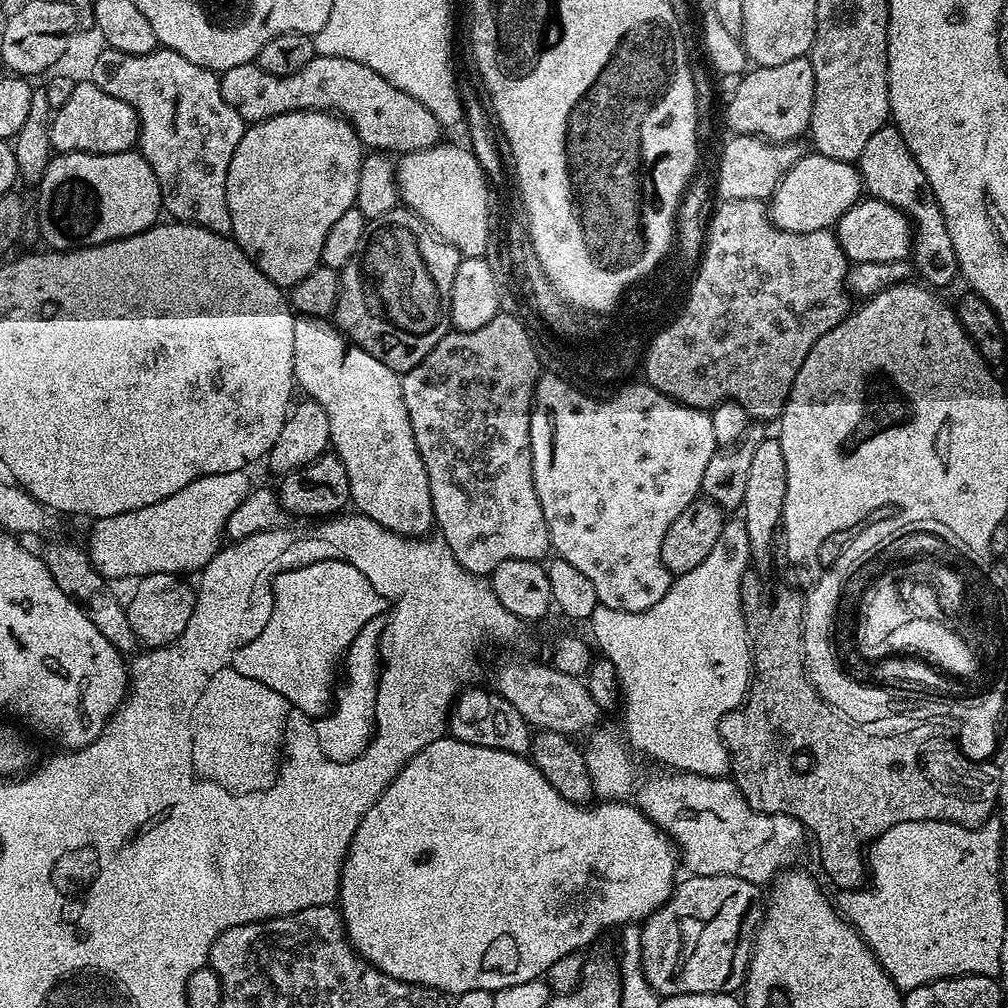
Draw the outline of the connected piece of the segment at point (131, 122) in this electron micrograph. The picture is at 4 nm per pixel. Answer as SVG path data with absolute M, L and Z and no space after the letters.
M81 79L74 86L74 94L66 106L55 109L48 129L50 142L57 153L89 152L98 154L118 154L131 152L137 147L140 139L140 118L134 106L122 102L122 98L114 98L114 94L106 94L91 79Z

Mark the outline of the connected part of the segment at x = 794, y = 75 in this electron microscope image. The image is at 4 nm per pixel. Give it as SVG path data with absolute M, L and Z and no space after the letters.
M799 56L790 62L782 62L782 66L766 66L765 68L759 66L753 67L751 70L745 71L743 75L739 77L738 83L740 83L740 85L733 90L732 97L728 100L728 124L733 128L731 130L733 133L759 136L769 142L796 142L801 139L799 137L800 135L805 135L805 133L808 132L808 123L812 117L812 111L814 110L814 66L808 56Z

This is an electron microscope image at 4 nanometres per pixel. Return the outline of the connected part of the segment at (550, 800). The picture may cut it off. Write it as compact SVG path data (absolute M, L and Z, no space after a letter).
M441 738L430 742L430 746L410 758L394 782L386 786L378 802L366 810L362 822L358 822L358 830L344 860L344 871L340 874L338 911L344 920L348 941L356 953L378 970L390 974L390 978L420 984L424 988L436 988L445 994L470 990L486 990L495 994L503 988L541 979L548 973L550 966L558 962L558 958L579 953L579 948L594 943L607 928L615 924L632 926L635 920L647 920L672 897L672 890L678 883L676 864L678 868L678 852L672 841L654 822L650 822L650 818L646 818L646 814L640 812L635 803L610 800L596 802L591 806L575 804L562 798L562 794L558 794L558 790L546 782L544 775L527 755Z

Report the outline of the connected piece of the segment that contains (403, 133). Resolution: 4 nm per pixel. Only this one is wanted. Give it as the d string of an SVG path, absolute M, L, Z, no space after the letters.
M316 55L298 74L285 76L266 74L254 62L234 66L220 76L220 89L226 102L238 110L245 122L269 120L287 112L331 112L351 124L365 149L380 154L426 150L442 140L438 118L418 98L410 98L406 90L390 86L382 74L362 66L362 62L350 62L350 58Z

